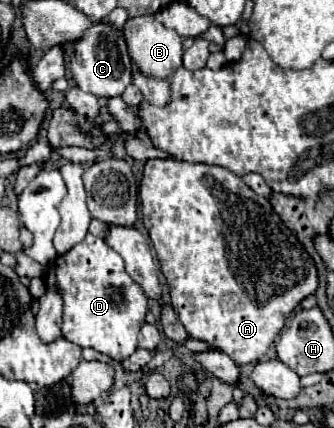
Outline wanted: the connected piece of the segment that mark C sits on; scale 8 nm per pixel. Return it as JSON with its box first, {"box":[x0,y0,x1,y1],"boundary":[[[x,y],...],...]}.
{"box":[69,22,133,98],"boundary":[[[103,22],[91,26],[87,30],[87,34],[75,42],[75,50],[73,50],[69,68],[73,72],[77,86],[83,92],[89,92],[97,98],[121,96],[125,92],[125,88],[131,84],[131,74],[133,74],[133,64],[127,54],[123,36],[111,24],[103,24]]]}

